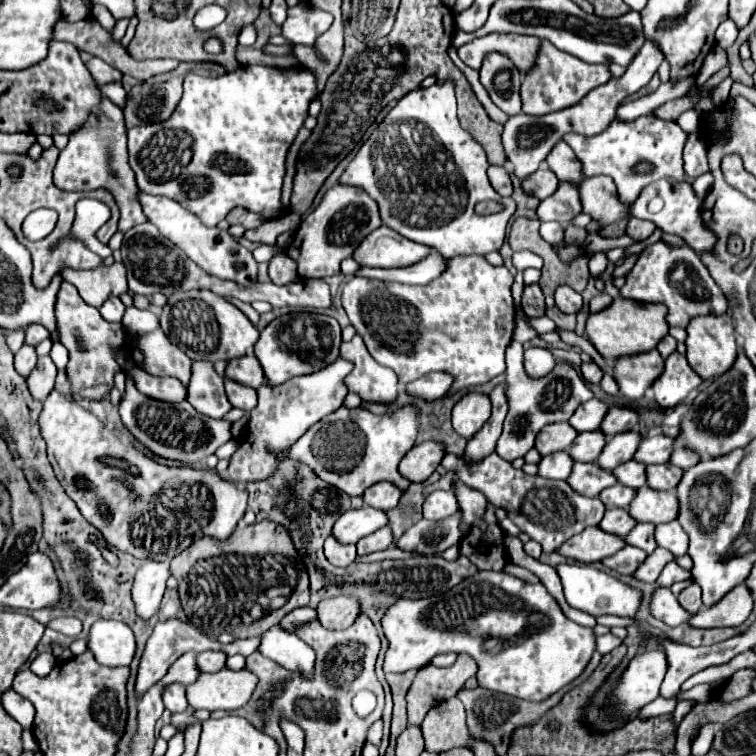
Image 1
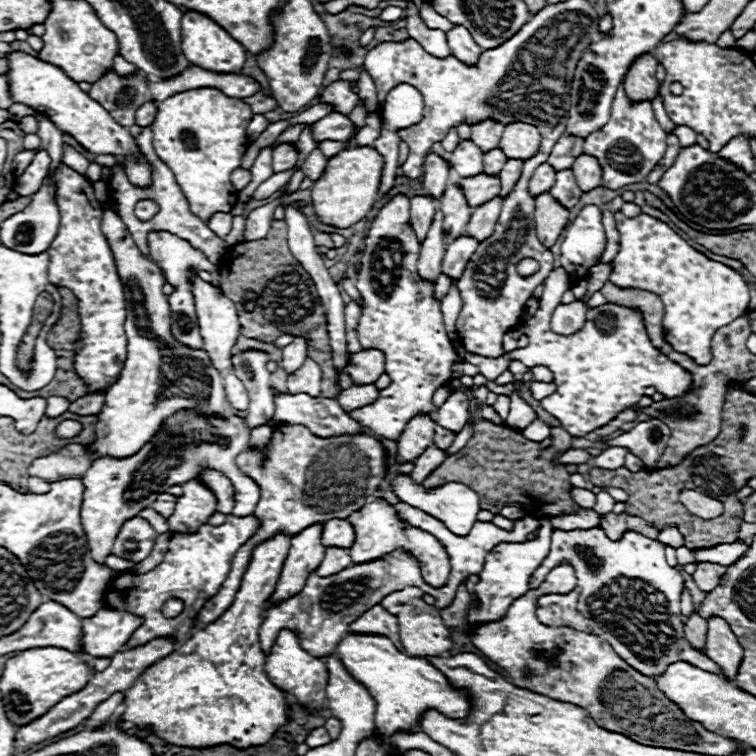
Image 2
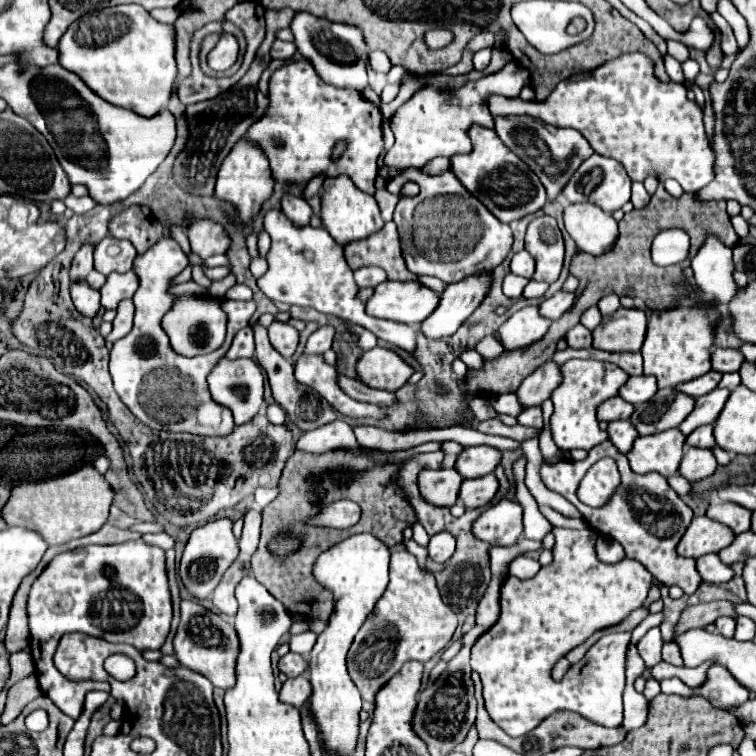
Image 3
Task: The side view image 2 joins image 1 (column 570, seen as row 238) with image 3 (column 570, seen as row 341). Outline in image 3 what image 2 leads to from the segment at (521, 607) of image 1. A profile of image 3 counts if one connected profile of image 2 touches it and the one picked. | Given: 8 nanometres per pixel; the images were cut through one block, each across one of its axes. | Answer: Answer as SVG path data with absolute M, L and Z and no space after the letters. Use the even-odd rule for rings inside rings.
M554 528L552 534L556 536L556 546L552 552L554 562L550 566L540 568L540 572L530 580L518 580L516 576L508 576L504 580L502 590L500 590L502 614L498 622L474 642L472 654L470 654L470 668L478 672L482 680L484 706L490 718L508 736L528 734L546 716L550 716L556 710L578 712L586 720L606 726L606 728L622 726L622 692L626 684L624 662L626 662L626 648L630 644L628 632L614 632L614 634L602 636L578 664L572 664L568 668L568 672L564 674L560 682L552 680L550 670L562 656L566 656L566 652L582 644L590 634L624 620L632 610L640 608L652 586L658 586L658 588L664 586L638 560L624 558L616 564L606 564L598 560L596 550L594 550L596 536L592 536L592 532L588 530Z

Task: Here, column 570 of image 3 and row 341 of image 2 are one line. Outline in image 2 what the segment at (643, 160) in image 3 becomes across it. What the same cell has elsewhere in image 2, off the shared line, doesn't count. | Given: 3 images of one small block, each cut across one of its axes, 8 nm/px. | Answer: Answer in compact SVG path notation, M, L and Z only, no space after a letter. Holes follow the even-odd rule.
M60 166L56 172L58 192L56 202L60 210L60 230L54 242L48 248L50 254L50 270L48 278L56 286L66 286L78 300L78 316L82 322L80 340L76 340L74 348L74 370L88 386L88 392L106 392L122 372L126 362L126 298L124 284L116 272L116 264L112 258L112 250L100 230L102 222L102 206L92 192L92 184L70 170L68 166ZM108 260L110 260L110 276L108 276Z

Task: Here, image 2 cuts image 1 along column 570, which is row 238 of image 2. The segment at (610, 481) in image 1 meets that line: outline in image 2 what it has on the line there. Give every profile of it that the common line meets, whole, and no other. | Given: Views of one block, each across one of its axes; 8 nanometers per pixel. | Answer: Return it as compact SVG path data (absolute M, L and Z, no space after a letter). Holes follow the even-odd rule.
M500 196L486 202L484 206L476 208L474 214L470 216L468 226L466 226L466 234L476 238L478 242L484 242L494 232L500 210L502 210L502 198Z

